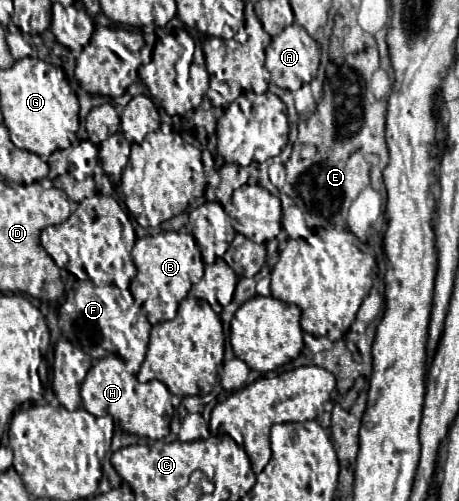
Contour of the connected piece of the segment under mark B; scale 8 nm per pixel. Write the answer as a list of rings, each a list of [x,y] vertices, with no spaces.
[[[173,230],[161,232],[157,236],[145,236],[135,242],[131,256],[137,268],[137,274],[130,285],[135,303],[145,310],[147,318],[151,318],[151,324],[175,318],[177,306],[187,296],[192,282],[199,281],[204,275],[204,262],[194,237]]]

